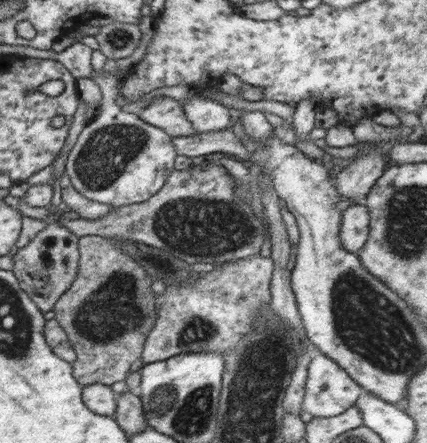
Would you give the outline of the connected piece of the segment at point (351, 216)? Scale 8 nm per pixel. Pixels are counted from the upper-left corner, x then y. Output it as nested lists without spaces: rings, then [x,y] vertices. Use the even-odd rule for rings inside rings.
[[[351,205],[341,213],[338,236],[347,252],[356,254],[367,242],[370,232],[370,212],[366,205]]]

